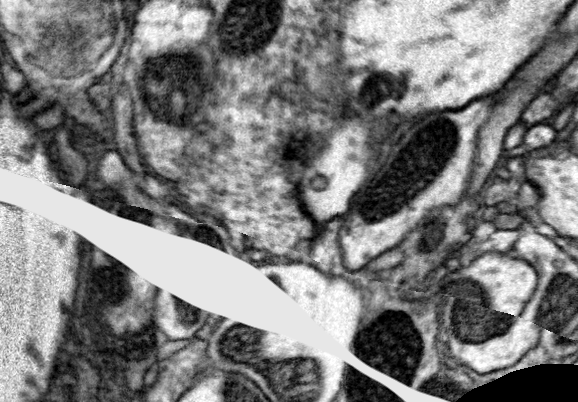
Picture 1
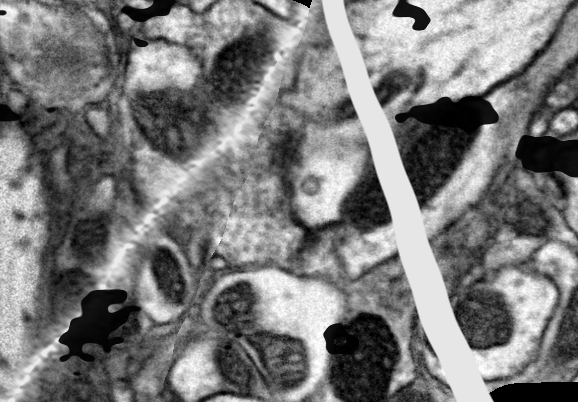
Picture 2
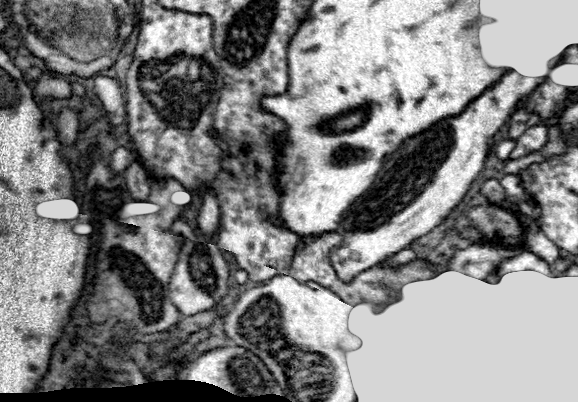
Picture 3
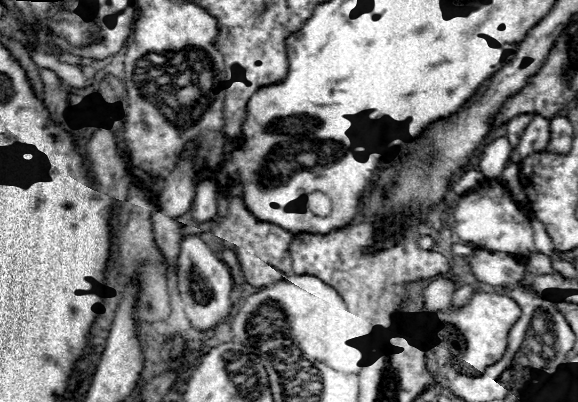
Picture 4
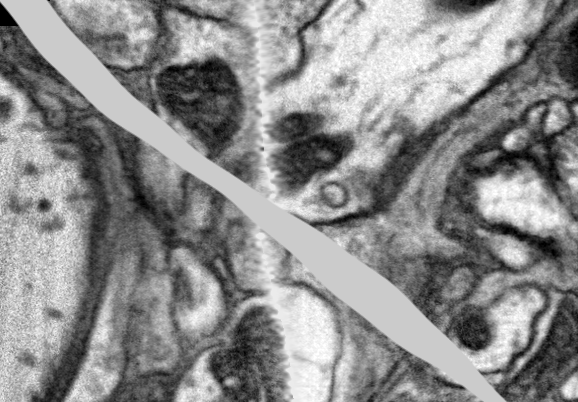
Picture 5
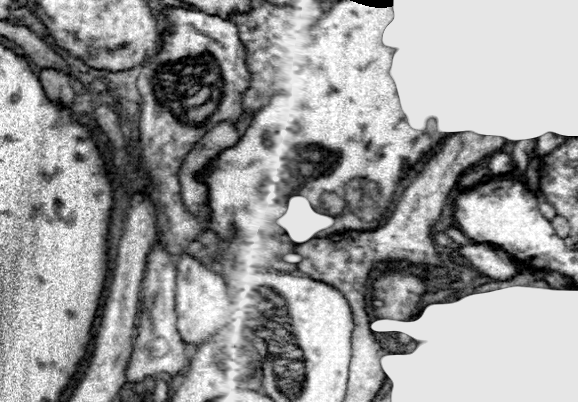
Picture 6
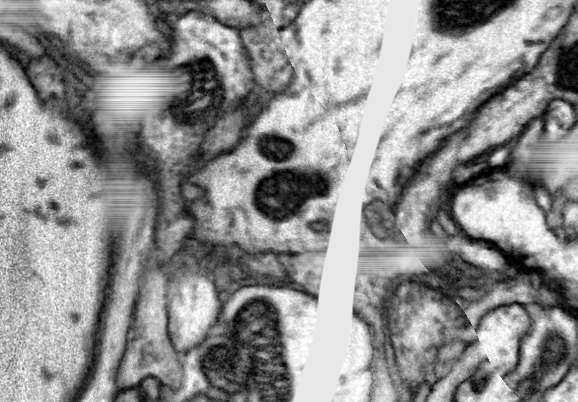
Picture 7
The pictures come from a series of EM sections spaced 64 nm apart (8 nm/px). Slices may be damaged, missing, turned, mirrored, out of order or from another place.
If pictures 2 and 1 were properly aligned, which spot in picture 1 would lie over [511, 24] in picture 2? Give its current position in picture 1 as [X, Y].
[493, 38]

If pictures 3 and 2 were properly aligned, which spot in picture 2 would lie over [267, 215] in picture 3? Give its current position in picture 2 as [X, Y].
[268, 209]

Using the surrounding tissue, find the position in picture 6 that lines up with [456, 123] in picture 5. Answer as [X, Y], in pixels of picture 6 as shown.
[452, 139]

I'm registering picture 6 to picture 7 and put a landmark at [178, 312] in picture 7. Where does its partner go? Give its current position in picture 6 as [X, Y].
[187, 312]

